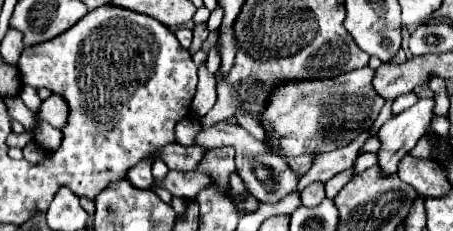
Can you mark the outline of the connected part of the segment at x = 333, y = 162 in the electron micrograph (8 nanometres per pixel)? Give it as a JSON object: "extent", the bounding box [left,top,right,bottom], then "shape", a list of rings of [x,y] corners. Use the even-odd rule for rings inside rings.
{"extent":[300,130,368,190],"shape":[[[368,130],[362,132],[362,136],[358,136],[352,144],[344,146],[342,150],[334,150],[330,154],[320,154],[314,158],[312,168],[300,178],[300,190],[312,182],[328,182],[334,174],[350,168],[356,160],[356,152],[360,150],[360,146],[364,144],[364,140],[368,138]]]}

